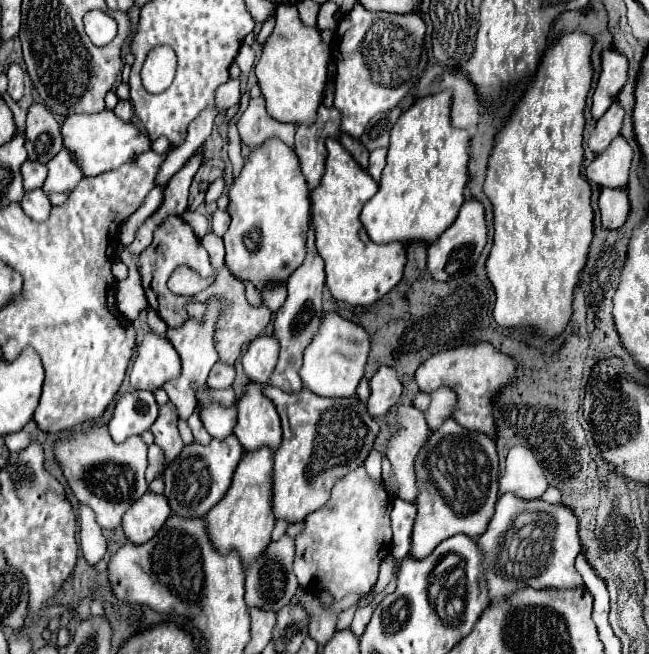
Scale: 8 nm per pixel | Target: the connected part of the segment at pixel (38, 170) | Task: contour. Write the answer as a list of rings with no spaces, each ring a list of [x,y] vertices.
[[[27,161],[27,163],[23,163],[21,173],[23,173],[25,189],[35,191],[35,189],[43,187],[45,177],[47,177],[47,167],[41,165],[41,163],[35,163],[35,161]]]

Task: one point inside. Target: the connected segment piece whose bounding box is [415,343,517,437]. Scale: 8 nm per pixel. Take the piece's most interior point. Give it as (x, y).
(474, 372)

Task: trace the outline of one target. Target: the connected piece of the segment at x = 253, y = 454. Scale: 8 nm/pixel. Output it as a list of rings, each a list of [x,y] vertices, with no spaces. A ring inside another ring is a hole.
[[[269,447],[247,451],[239,461],[239,467],[235,469],[227,495],[223,495],[223,499],[205,515],[213,547],[219,553],[235,549],[241,555],[243,565],[249,565],[253,559],[257,559],[271,541],[271,531],[275,525],[271,471],[273,471],[273,451]]]

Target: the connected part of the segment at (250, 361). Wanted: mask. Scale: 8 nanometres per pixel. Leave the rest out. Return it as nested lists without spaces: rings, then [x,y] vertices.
[[[259,335],[253,339],[241,359],[245,375],[259,385],[267,385],[267,379],[277,363],[279,355],[279,341],[269,335]]]

